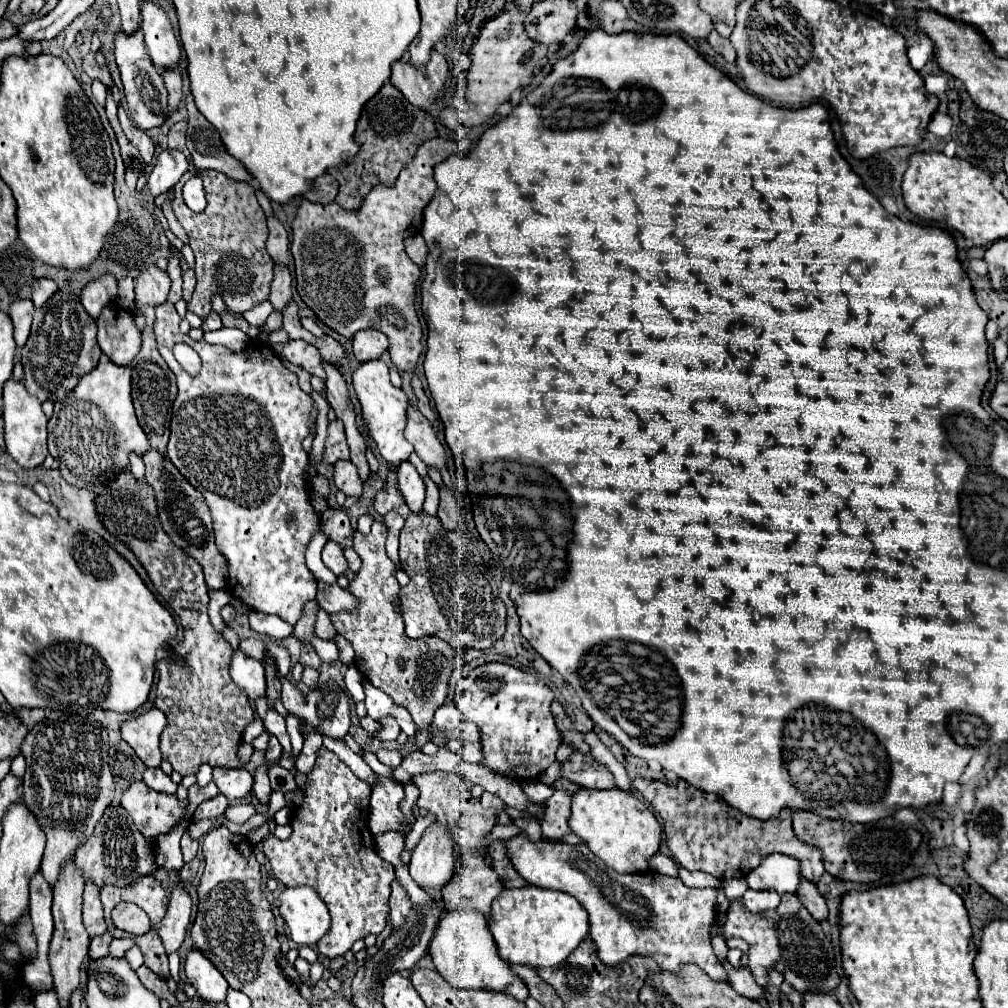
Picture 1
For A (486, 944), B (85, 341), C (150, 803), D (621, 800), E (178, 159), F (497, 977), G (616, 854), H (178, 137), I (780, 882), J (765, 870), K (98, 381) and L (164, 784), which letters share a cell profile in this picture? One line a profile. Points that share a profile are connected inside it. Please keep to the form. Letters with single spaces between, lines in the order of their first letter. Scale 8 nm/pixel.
A F
B
C
D G
E
H
I J
K
L

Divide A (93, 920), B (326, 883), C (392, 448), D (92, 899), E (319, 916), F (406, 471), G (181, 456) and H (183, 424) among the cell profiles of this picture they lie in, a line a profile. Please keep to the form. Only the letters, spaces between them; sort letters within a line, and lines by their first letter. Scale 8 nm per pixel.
A D
B
C
E
F
G H

